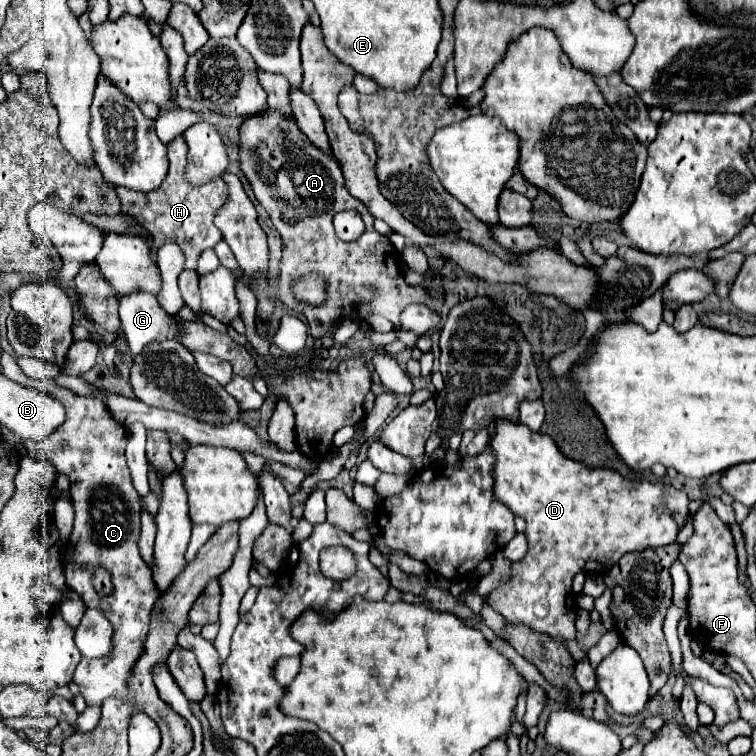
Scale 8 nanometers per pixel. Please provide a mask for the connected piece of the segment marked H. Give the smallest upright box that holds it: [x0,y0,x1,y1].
[118,136,228,272]

